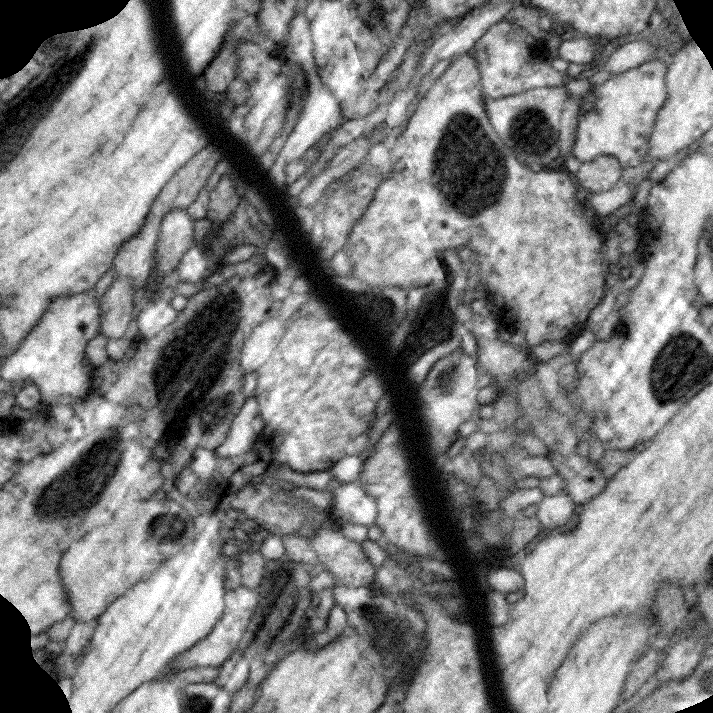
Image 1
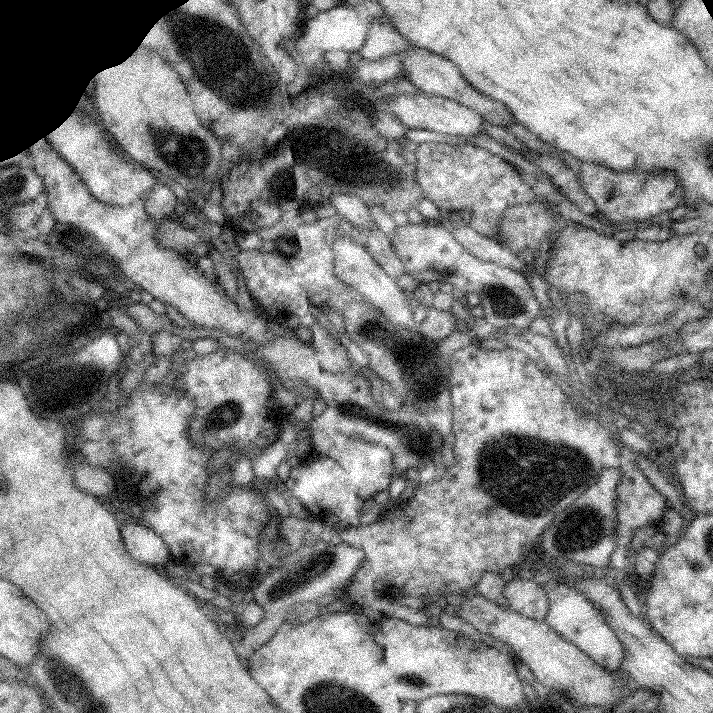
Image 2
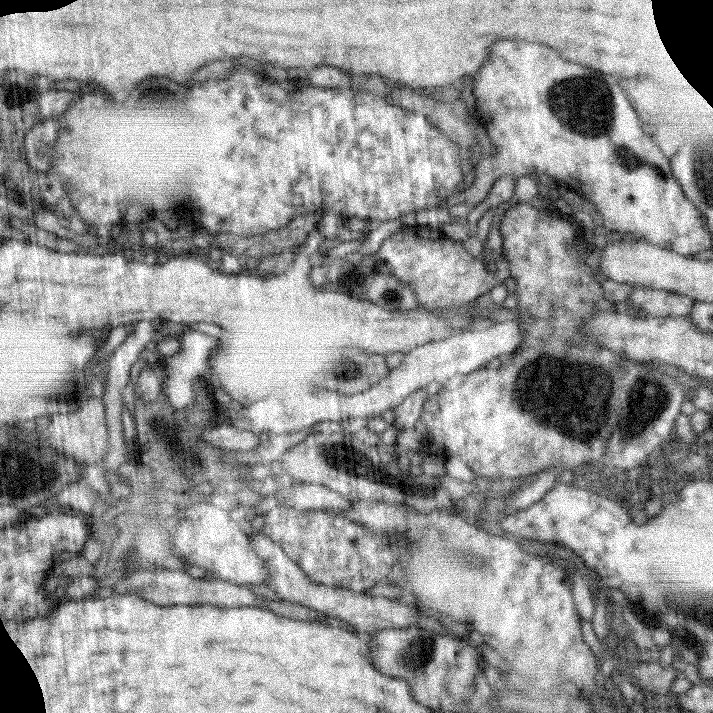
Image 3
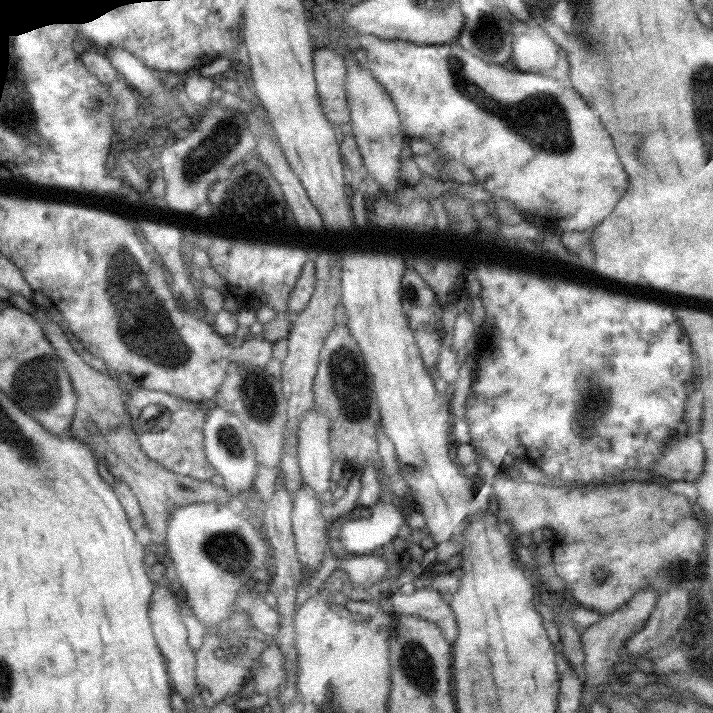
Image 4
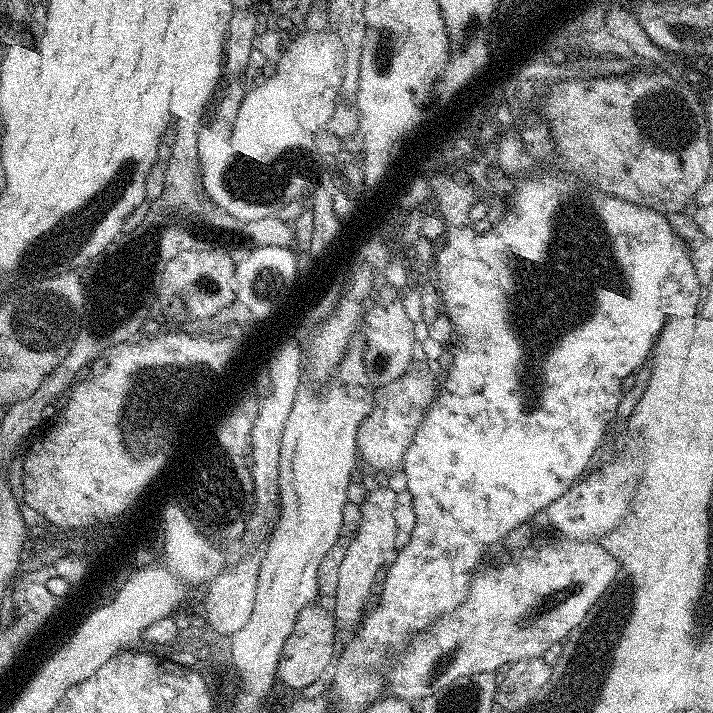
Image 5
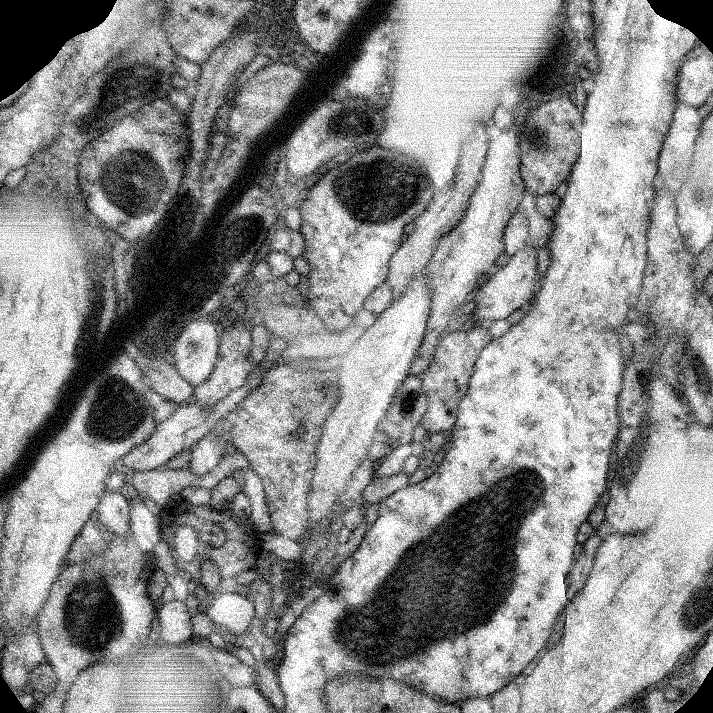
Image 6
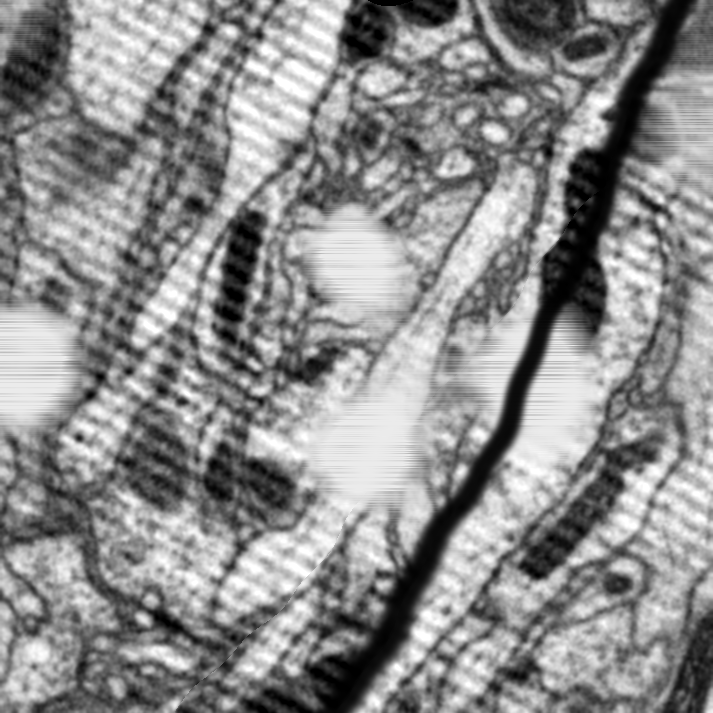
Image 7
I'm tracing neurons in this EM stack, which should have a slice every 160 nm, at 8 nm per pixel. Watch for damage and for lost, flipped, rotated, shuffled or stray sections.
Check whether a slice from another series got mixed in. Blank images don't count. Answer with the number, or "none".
none

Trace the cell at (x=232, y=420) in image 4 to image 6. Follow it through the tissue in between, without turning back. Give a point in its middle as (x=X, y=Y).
(x=194, y=355)

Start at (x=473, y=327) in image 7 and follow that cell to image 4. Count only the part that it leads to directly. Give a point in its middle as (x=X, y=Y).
(x=424, y=311)

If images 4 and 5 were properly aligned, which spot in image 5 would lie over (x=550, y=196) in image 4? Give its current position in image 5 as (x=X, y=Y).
(x=533, y=558)

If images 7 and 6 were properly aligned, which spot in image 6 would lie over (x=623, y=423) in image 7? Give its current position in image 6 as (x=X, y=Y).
(x=601, y=520)

